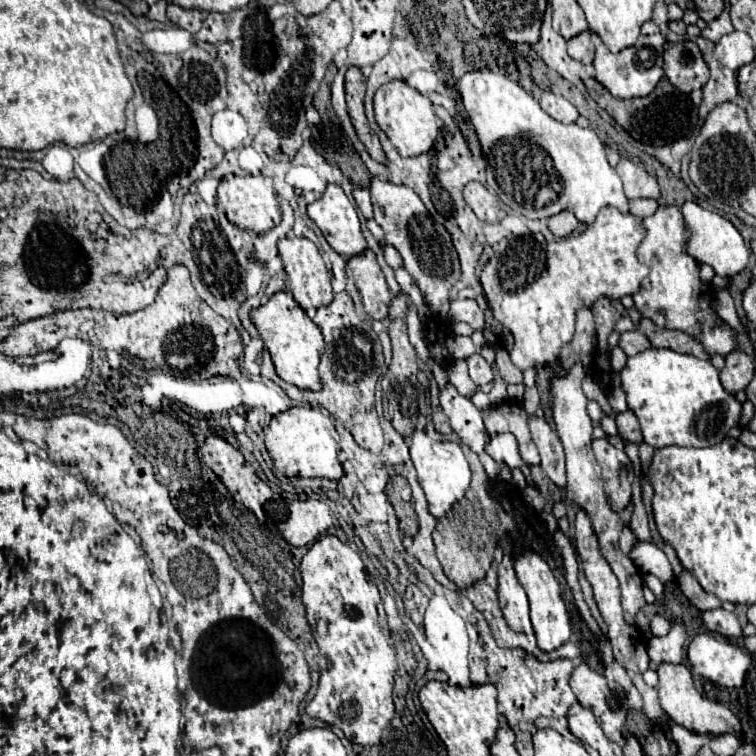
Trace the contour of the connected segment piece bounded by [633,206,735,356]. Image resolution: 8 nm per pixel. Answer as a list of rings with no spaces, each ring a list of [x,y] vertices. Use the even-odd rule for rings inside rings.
[[[659,206],[659,210],[645,218],[643,220],[643,226],[647,230],[647,236],[645,240],[641,242],[639,246],[639,260],[643,264],[649,266],[649,276],[643,280],[641,284],[641,290],[637,294],[633,294],[633,302],[635,302],[635,308],[649,320],[653,320],[657,326],[661,328],[675,328],[675,330],[683,330],[683,332],[689,332],[693,336],[697,336],[705,350],[709,354],[721,354],[721,356],[727,356],[733,348],[735,348],[735,332],[711,310],[711,298],[709,294],[705,292],[705,284],[699,280],[699,262],[693,260],[689,254],[683,252],[683,244],[687,242],[689,238],[689,232],[685,228],[685,222],[683,222],[683,216],[681,216],[681,210],[675,208],[675,206]]]

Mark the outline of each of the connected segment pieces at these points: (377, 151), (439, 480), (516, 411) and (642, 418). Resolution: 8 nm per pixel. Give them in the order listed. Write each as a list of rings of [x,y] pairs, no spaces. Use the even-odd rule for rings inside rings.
[[[349,68],[345,74],[345,92],[347,92],[347,110],[351,116],[351,122],[355,126],[355,132],[359,136],[359,140],[367,146],[367,152],[371,154],[373,160],[385,164],[385,152],[377,140],[377,136],[373,136],[367,118],[365,118],[365,108],[363,108],[363,98],[365,98],[365,78],[361,74],[359,68]]]
[[[415,432],[411,436],[409,450],[411,450],[411,460],[419,474],[419,484],[429,502],[429,512],[435,518],[443,518],[451,510],[451,506],[465,496],[471,484],[471,470],[463,456],[463,450],[455,442],[433,442],[425,432]]]
[[[503,402],[497,406],[491,406],[483,412],[483,422],[487,426],[489,436],[495,436],[497,432],[511,432],[517,438],[519,444],[519,454],[523,458],[523,462],[527,466],[535,466],[539,464],[539,454],[537,454],[537,446],[533,444],[531,432],[529,432],[529,420],[527,420],[527,412],[523,410],[521,404],[517,402]]]
[[[649,348],[627,358],[621,370],[627,406],[639,418],[643,440],[653,448],[713,446],[739,424],[741,402],[725,392],[717,368],[709,360],[679,354],[667,348]]]

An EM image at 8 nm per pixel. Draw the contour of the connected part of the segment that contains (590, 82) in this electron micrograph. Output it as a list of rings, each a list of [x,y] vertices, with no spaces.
[[[587,74],[583,76],[583,84],[585,84],[589,96],[599,104],[599,108],[603,108],[631,138],[635,138],[641,144],[665,146],[665,144],[673,144],[679,138],[689,138],[699,132],[697,106],[691,102],[691,98],[687,94],[681,94],[677,88],[673,88],[667,78],[661,80],[659,90],[651,92],[645,98],[631,98],[631,100],[611,96],[611,92],[605,86],[601,86],[595,78],[591,78]]]

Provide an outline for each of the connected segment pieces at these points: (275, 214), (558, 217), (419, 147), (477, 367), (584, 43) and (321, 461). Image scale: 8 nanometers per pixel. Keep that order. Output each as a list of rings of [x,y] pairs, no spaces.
[[[227,176],[221,180],[219,188],[217,188],[217,210],[221,211],[227,217],[229,222],[233,222],[237,228],[245,230],[245,232],[253,232],[253,234],[265,234],[269,230],[273,230],[279,222],[281,222],[281,208],[273,190],[273,180],[267,176]]]
[[[559,212],[549,218],[549,230],[559,238],[569,236],[577,226],[579,226],[579,220],[575,218],[573,212]]]
[[[393,80],[375,92],[375,120],[403,158],[427,154],[433,148],[443,124],[435,116],[435,106],[431,100],[399,80]]]
[[[475,354],[471,358],[467,358],[467,364],[469,364],[469,376],[475,384],[483,386],[483,384],[489,384],[493,382],[493,372],[491,372],[491,366],[487,364],[487,360],[481,356],[481,354]]]
[[[583,32],[581,36],[575,36],[573,40],[567,42],[567,50],[569,50],[569,56],[573,60],[579,60],[581,64],[585,66],[591,66],[593,64],[593,58],[595,58],[595,48],[591,44],[591,38],[589,38],[589,32]]]
[[[295,406],[273,416],[269,428],[265,430],[265,446],[275,468],[287,478],[305,476],[337,480],[343,474],[341,462],[337,460],[337,442],[331,434],[331,418],[321,410]]]

